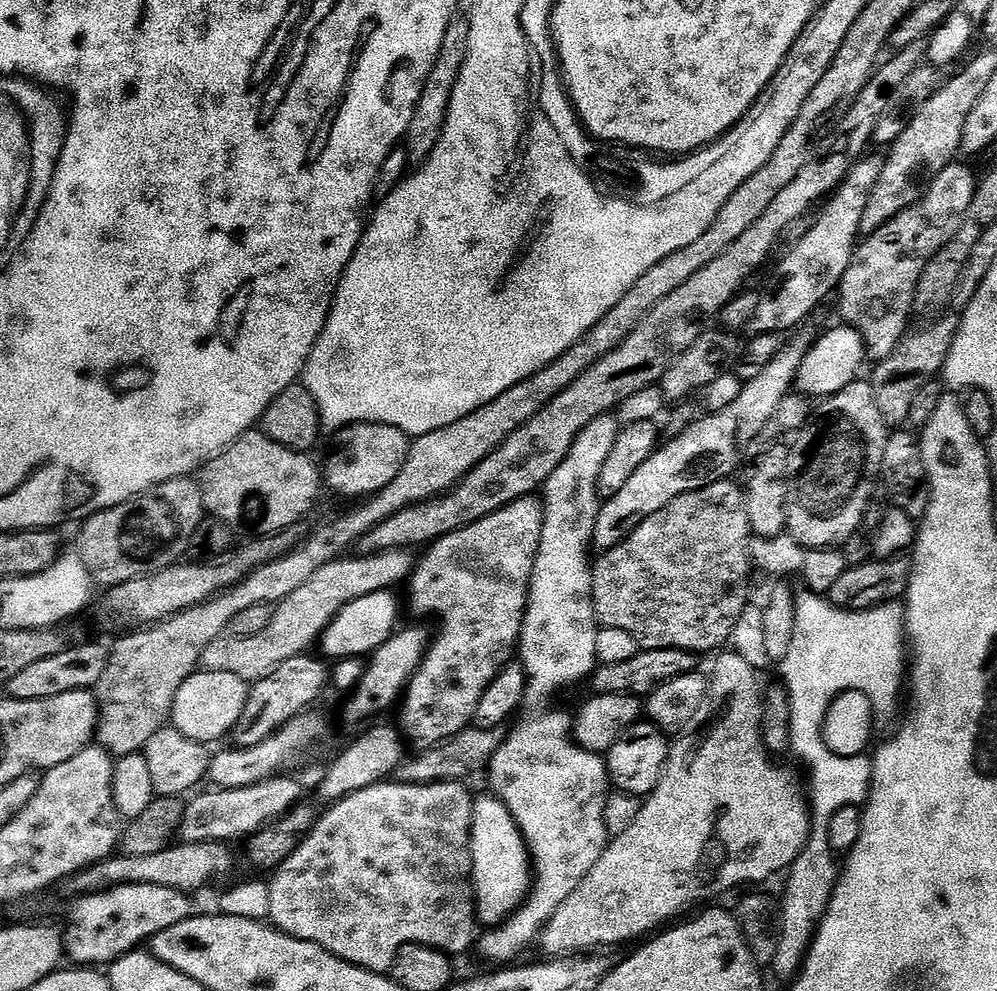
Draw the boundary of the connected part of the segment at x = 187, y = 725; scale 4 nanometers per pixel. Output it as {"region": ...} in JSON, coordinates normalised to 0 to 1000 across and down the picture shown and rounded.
{"region":[[[198,676],[193,679],[191,684],[187,684],[187,688],[183,688],[183,692],[177,698],[171,724],[172,734],[177,735],[183,741],[187,741],[187,745],[195,745],[200,751],[216,752],[216,747],[221,747],[224,743],[226,746],[232,740],[233,734],[239,729],[247,710],[249,695],[250,691],[247,687],[235,680]]]}

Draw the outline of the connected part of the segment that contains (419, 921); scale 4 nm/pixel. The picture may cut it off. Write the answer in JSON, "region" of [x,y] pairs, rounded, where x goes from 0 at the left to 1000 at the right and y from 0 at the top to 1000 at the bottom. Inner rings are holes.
{"region":[[[452,787],[451,789],[439,789],[438,791],[402,791],[400,789],[386,789],[384,791],[372,791],[367,793],[367,797],[359,797],[350,803],[344,803],[343,806],[336,808],[332,812],[333,815],[329,820],[322,822],[317,830],[313,832],[312,840],[297,853],[296,858],[291,862],[291,866],[287,866],[287,870],[283,870],[280,876],[272,881],[273,888],[268,889],[270,898],[270,920],[268,927],[280,939],[285,940],[288,945],[294,945],[300,949],[306,949],[312,953],[317,953],[320,957],[327,958],[331,963],[335,963],[339,967],[343,967],[348,973],[357,973],[360,977],[366,977],[372,981],[380,981],[382,983],[388,982],[393,976],[395,967],[401,962],[402,957],[406,957],[408,953],[425,953],[428,957],[438,957],[440,961],[448,961],[456,963],[456,961],[465,961],[469,956],[474,956],[475,950],[478,948],[479,929],[477,927],[477,909],[473,902],[473,813],[475,810],[475,803],[465,796],[464,790]]]}

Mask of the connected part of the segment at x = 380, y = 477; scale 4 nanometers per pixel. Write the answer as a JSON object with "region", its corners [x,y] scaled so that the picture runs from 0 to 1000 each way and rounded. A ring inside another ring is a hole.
{"region":[[[351,428],[348,432],[342,432],[336,437],[333,444],[333,453],[329,456],[329,461],[323,467],[323,484],[333,496],[338,496],[341,501],[361,501],[357,503],[368,503],[377,499],[404,474],[405,467],[409,461],[409,449],[411,442],[403,434],[395,430],[386,428]]]}

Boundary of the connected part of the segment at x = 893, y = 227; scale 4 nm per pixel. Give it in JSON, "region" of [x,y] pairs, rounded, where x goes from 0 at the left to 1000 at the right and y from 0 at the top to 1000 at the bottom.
{"region":[[[956,163],[950,165],[948,170],[930,186],[928,192],[920,200],[915,207],[909,211],[905,211],[900,218],[893,220],[884,230],[877,232],[875,235],[868,237],[866,241],[859,247],[858,254],[855,255],[855,263],[849,272],[849,276],[843,283],[843,290],[841,292],[841,300],[843,299],[843,319],[848,328],[857,333],[861,333],[861,337],[867,342],[867,353],[870,362],[875,365],[882,365],[887,363],[893,357],[897,357],[897,353],[903,348],[903,344],[907,342],[909,336],[912,334],[911,318],[916,318],[917,312],[915,306],[917,305],[917,297],[921,293],[921,281],[925,281],[925,272],[929,272],[929,264],[933,264],[933,260],[937,260],[937,256],[941,256],[941,252],[945,252],[945,248],[949,248],[957,240],[957,236],[961,236],[961,228],[965,228],[965,224],[969,220],[969,212],[973,212],[973,204],[977,204],[977,196],[979,195],[979,188],[981,185],[980,175],[975,175],[973,171],[967,165]]]}

